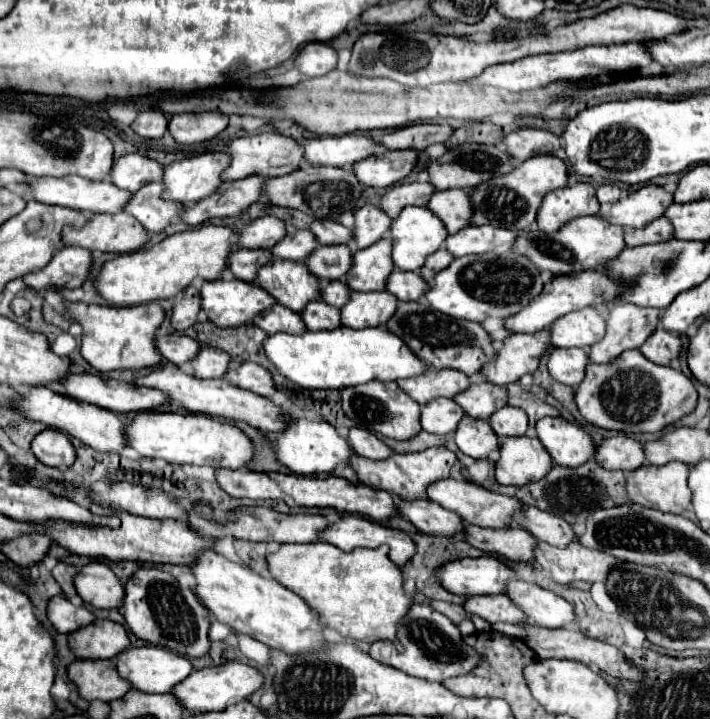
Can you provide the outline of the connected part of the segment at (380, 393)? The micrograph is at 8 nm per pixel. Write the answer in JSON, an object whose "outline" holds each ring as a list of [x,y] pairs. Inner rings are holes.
{"outline":[[[372,380],[360,386],[348,386],[340,390],[340,396],[342,396],[344,414],[350,420],[354,420],[358,426],[368,428],[370,432],[376,432],[394,440],[408,440],[422,430],[418,424],[420,404],[410,400],[410,396],[406,396],[402,390],[398,390],[394,382]]]}

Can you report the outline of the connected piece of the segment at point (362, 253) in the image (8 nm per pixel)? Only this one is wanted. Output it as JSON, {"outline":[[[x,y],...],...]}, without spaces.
{"outline":[[[384,236],[376,244],[358,250],[352,256],[352,266],[346,272],[344,280],[354,292],[372,292],[384,290],[388,274],[394,270],[390,264],[390,238]]]}

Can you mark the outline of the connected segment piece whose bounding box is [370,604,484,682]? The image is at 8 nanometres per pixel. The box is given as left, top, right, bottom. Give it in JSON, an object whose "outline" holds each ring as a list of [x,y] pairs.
{"outline":[[[414,604],[410,608],[406,618],[402,618],[402,624],[398,624],[398,640],[402,642],[404,650],[398,650],[396,644],[388,640],[374,642],[370,648],[370,656],[374,652],[374,660],[382,664],[390,664],[392,668],[398,668],[410,676],[424,678],[430,682],[444,682],[446,678],[452,678],[452,676],[464,676],[484,660],[476,648],[464,642],[458,626],[428,604],[422,604],[422,606]]]}

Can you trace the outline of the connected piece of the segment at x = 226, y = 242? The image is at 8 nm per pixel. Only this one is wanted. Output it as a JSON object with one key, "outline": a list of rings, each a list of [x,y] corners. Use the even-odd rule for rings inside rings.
{"outline":[[[200,226],[196,230],[172,234],[148,250],[120,254],[114,260],[104,262],[94,278],[94,288],[110,306],[134,306],[174,298],[194,278],[218,278],[218,274],[226,268],[226,256],[232,250],[232,238],[232,230],[224,226]]]}

